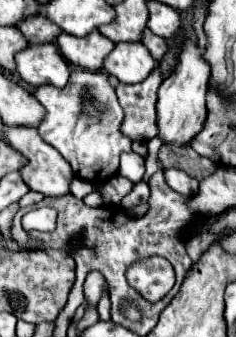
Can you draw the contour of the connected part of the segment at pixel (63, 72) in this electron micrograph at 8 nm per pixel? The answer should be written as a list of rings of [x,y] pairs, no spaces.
[[[54,43],[28,45],[26,51],[16,53],[20,77],[32,85],[64,87],[70,77],[70,67]]]

